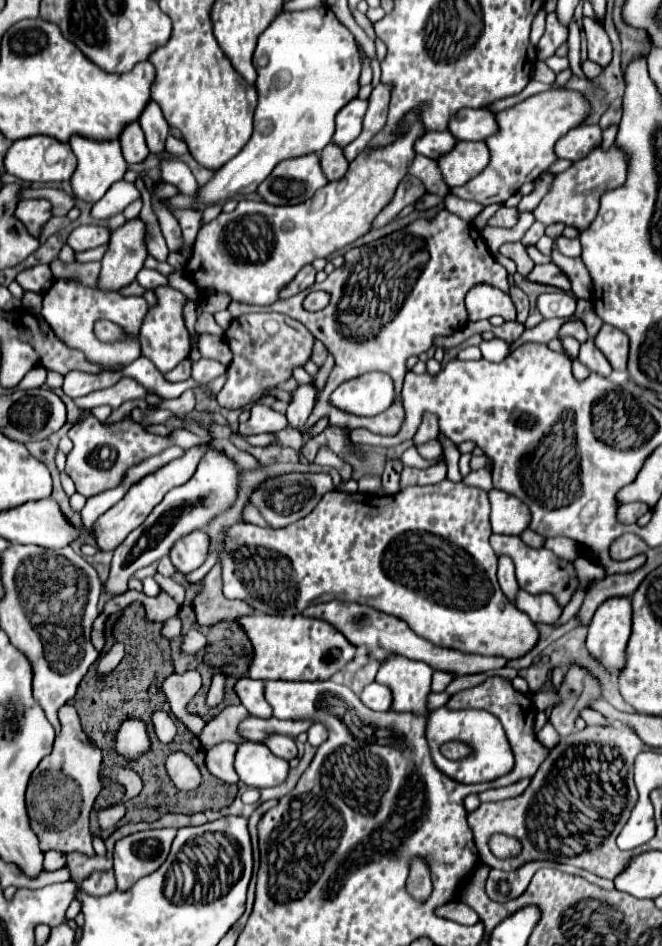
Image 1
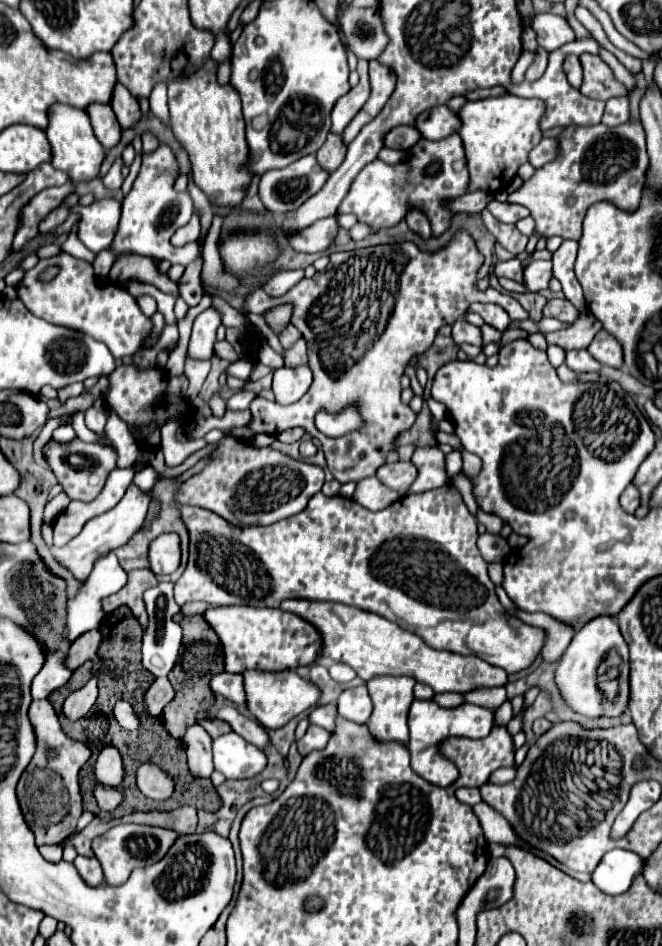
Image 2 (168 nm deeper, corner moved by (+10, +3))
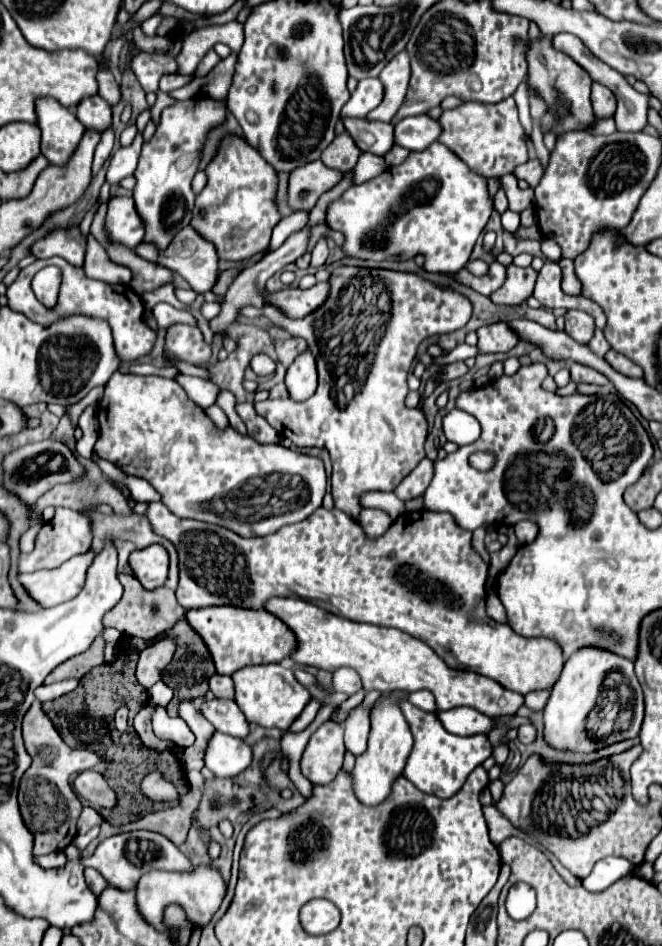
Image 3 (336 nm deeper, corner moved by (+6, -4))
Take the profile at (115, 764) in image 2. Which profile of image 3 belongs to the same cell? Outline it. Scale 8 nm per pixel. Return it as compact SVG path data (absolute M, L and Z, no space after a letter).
M38 700L26 712L22 732L26 750L32 756L32 766L20 780L20 794L18 794L20 812L24 824L34 834L34 854L42 856L50 852L60 852L76 836L76 820L82 812L82 804L76 792L72 790L72 776L88 768L94 768L100 762L100 756L96 752L74 750L66 746L66 742L60 738L58 730L50 722L50 718L44 714L42 702Z

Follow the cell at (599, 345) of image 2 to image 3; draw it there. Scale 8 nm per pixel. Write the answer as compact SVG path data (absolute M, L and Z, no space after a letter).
M608 350L604 358L620 374L626 374L626 376L632 376L632 378L642 378L642 368L638 364L634 364L630 358L626 358L624 354L620 354L616 350Z

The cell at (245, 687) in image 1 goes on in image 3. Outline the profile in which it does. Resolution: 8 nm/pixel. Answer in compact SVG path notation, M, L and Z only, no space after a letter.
M216 674L210 678L210 690L216 698L228 698L234 700L234 680L230 676Z

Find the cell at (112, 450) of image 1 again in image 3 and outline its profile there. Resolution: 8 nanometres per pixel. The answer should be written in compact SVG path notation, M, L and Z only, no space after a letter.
M42 440L42 442L28 444L24 448L18 448L10 452L10 456L6 456L4 460L4 484L12 492L18 492L18 496L22 496L26 504L32 504L38 496L42 496L42 492L50 490L58 482L70 484L80 478L84 478L84 466L76 460L76 456L70 452L66 444L52 442L52 440Z

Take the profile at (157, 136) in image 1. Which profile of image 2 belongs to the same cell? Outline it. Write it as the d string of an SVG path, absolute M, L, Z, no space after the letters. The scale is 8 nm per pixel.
M122 83L114 85L114 97L110 101L110 107L122 127L134 127L140 119L138 101Z

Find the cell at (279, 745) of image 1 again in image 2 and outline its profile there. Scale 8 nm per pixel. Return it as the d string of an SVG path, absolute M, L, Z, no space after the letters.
M224 705L222 709L218 709L216 717L222 719L222 721L226 721L232 727L232 731L238 733L242 739L246 739L248 743L252 743L252 745L256 745L260 749L264 749L264 747L270 745L270 739L268 739L266 729L262 725L258 725L256 719L244 717L242 713L238 713L236 707Z

